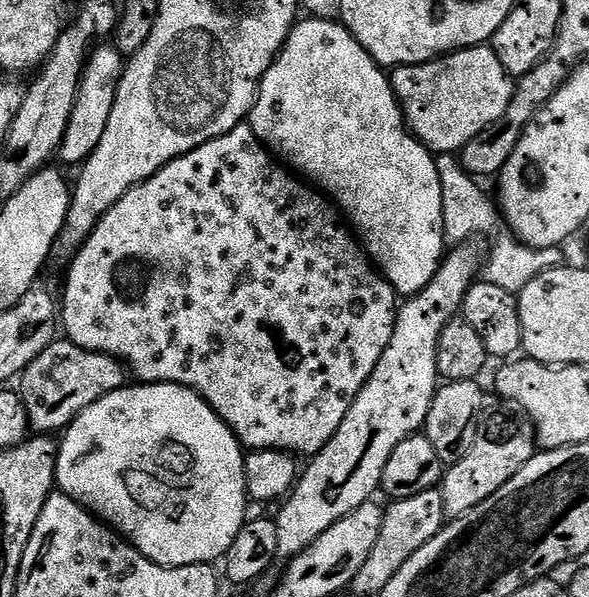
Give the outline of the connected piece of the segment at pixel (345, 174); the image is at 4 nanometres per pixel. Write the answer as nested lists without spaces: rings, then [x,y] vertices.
[[[334,19],[305,20],[299,20],[291,29],[281,53],[275,57],[268,71],[262,76],[262,82],[258,84],[258,97],[250,109],[249,127],[275,158],[281,159],[295,174],[301,175],[311,186],[321,190],[341,210],[366,256],[370,258],[374,268],[385,277],[395,294],[402,299],[415,297],[436,275],[439,265],[444,260],[440,175],[436,171],[435,154],[431,153],[425,145],[421,145],[418,138],[410,132],[406,118],[402,115],[402,106],[398,104],[398,98],[394,96],[394,87],[390,84],[389,76],[384,72],[383,66],[376,64],[368,55],[368,51],[360,47],[360,43],[347,31],[345,25]]]

